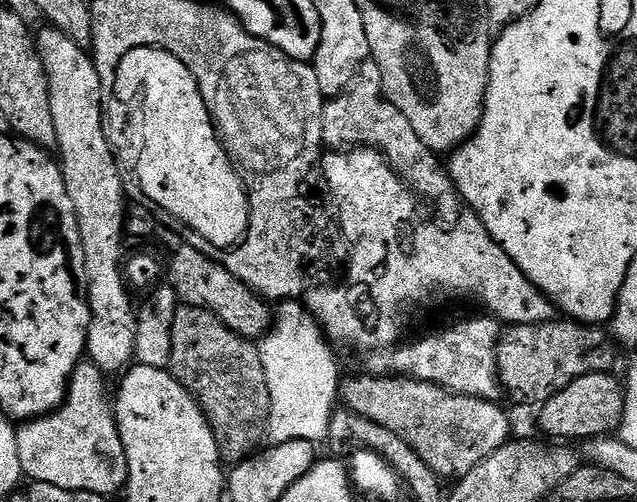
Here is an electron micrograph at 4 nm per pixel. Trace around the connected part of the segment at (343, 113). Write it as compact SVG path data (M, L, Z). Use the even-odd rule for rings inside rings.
M369 58L360 68L360 73L352 85L340 96L331 97L324 105L322 114L322 134L325 145L332 150L351 150L353 148L374 148L387 158L400 179L421 197L436 198L453 191L452 177L442 163L441 157L432 152L414 134L414 126L406 122L402 110L393 106L384 97L382 70Z

